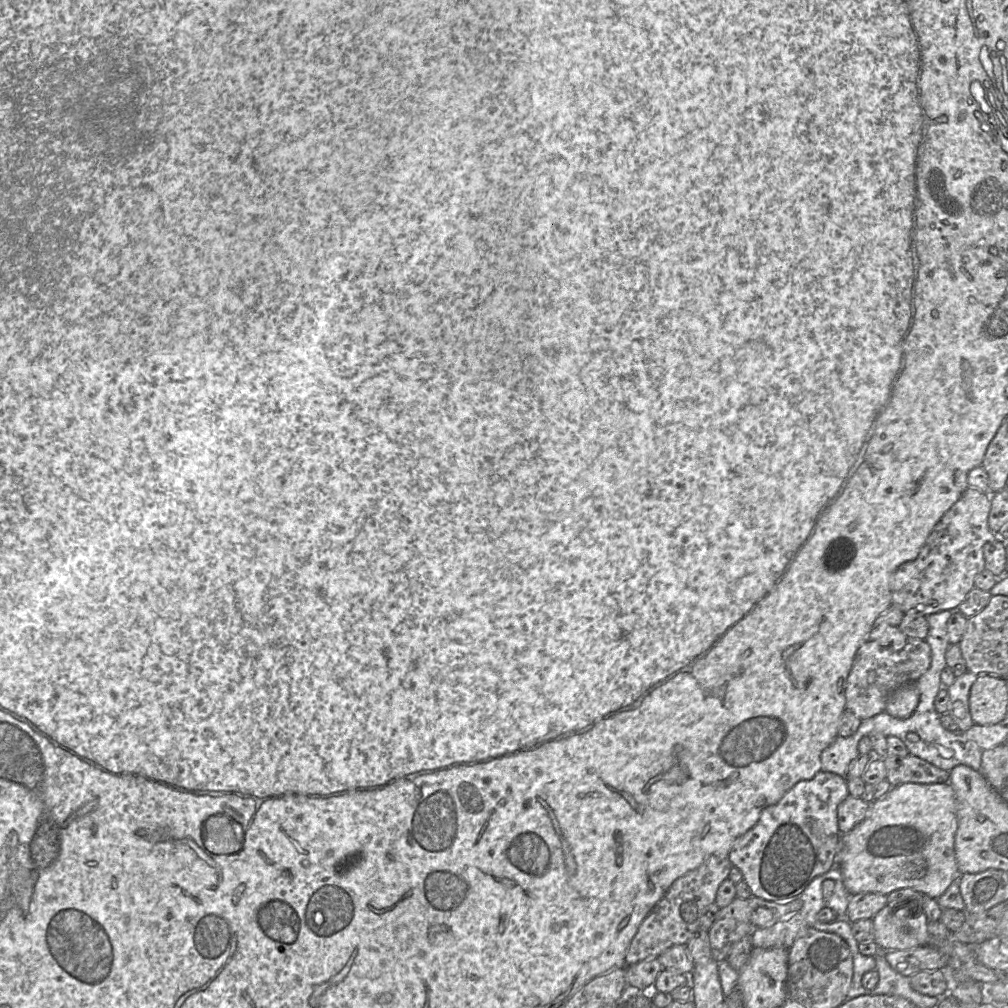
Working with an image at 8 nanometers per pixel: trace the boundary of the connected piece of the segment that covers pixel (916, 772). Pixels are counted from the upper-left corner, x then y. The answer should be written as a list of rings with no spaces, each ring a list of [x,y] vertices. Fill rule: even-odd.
[[[908,754],[906,757],[886,756],[883,759],[887,770],[886,780],[892,786],[905,783],[948,783],[950,773],[929,762]]]

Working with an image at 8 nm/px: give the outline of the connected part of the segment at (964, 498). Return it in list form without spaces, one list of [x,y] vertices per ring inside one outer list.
[[[968,487],[933,528],[918,557],[899,566],[892,575],[890,607],[896,607],[903,613],[915,610],[925,616],[945,610],[957,611],[975,587],[976,576],[985,569],[983,546],[998,538],[998,534],[992,532],[988,525],[990,508],[991,492],[983,493],[976,488]]]

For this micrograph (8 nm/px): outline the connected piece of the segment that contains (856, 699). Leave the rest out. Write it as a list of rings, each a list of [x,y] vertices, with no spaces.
[[[873,626],[858,647],[848,675],[846,710],[861,720],[884,712],[891,694],[904,685],[915,683],[930,664],[931,649],[925,640],[909,637],[895,626]]]

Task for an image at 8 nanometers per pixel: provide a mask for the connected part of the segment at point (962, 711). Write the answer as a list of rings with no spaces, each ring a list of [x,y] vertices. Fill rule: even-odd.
[[[966,672],[960,677],[956,677],[952,685],[947,688],[949,695],[948,713],[959,727],[958,732],[965,732],[973,725],[969,710],[969,693],[978,675]]]

